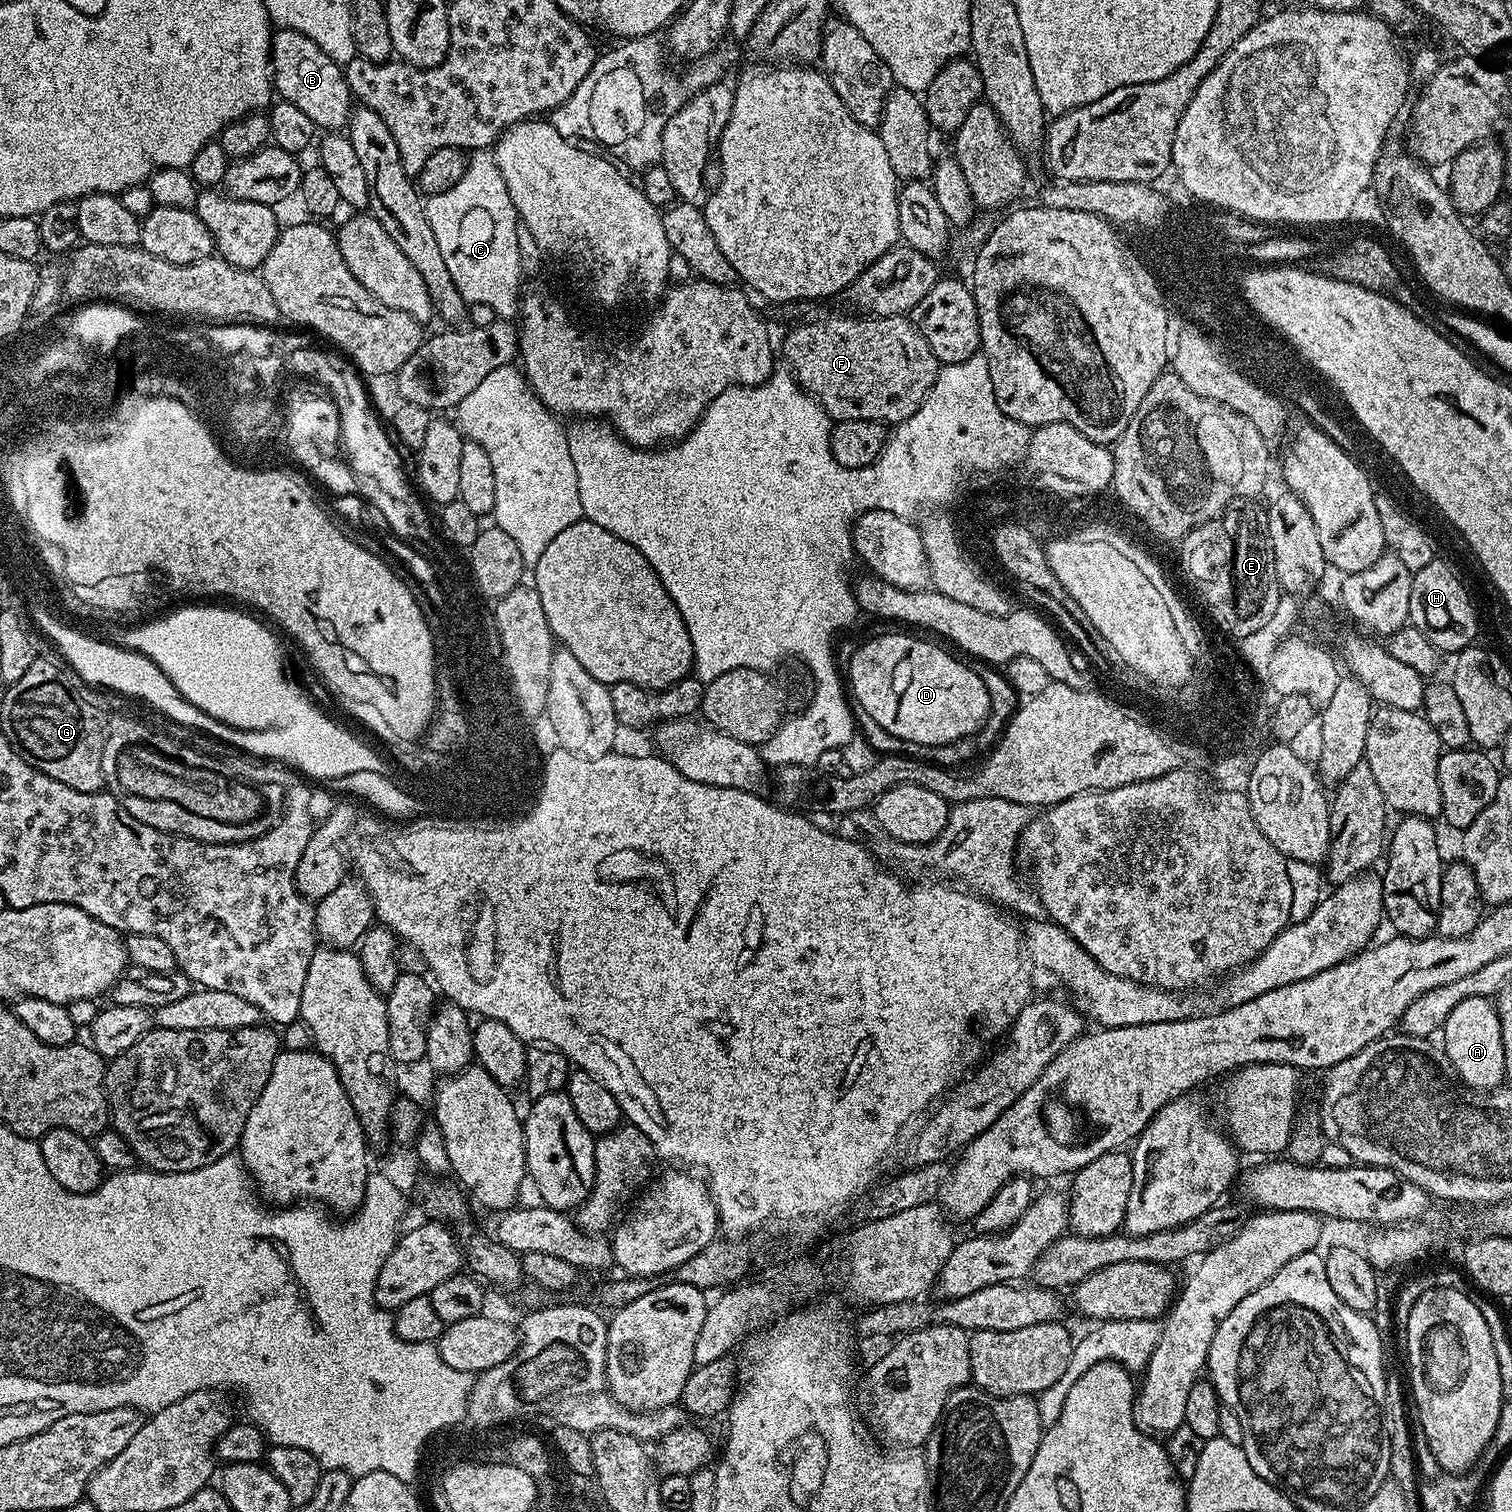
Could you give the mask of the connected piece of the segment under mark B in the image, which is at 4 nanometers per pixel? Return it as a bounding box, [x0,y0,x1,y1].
[272,28,354,130]

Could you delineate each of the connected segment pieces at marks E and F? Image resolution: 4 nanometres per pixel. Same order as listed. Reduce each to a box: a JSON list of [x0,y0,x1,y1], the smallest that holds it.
[[1219,498,1281,624],[784,312,942,426]]

